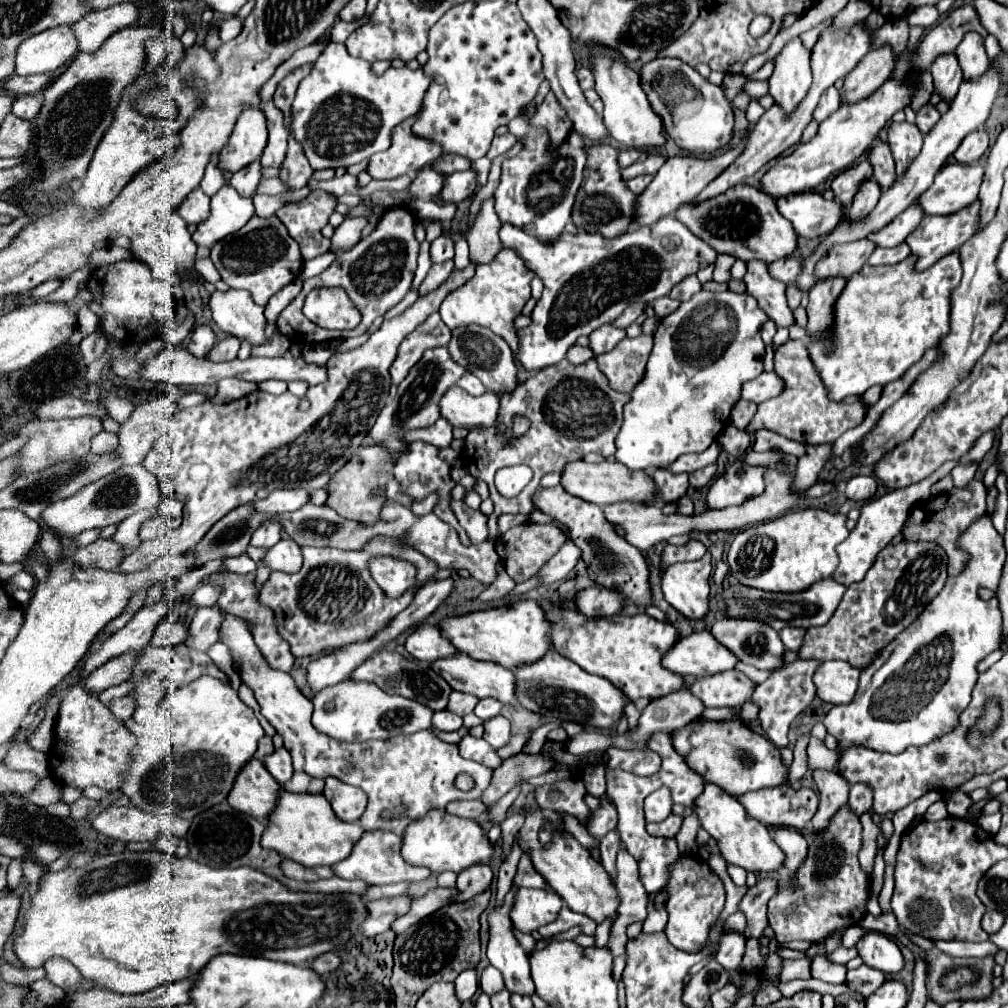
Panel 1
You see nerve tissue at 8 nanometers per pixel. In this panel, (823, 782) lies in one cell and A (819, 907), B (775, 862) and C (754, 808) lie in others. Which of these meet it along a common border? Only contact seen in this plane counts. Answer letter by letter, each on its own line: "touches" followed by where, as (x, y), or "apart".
A: touches (829, 821)
B: apart
C: touches (817, 807)

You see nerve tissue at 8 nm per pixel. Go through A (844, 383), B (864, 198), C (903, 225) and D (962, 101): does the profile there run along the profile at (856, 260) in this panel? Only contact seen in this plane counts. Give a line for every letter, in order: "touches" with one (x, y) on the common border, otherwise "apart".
A: touches (857, 271)
B: apart
C: touches (872, 241)
D: touches (829, 251)

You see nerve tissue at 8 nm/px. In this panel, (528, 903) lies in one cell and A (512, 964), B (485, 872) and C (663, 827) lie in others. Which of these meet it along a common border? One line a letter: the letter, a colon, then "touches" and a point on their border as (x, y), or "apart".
A: touches (511, 907)
B: apart
C: apart

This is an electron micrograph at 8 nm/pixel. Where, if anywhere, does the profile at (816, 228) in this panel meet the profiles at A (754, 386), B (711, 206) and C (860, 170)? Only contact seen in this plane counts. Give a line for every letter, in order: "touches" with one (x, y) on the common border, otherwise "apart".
A: apart
B: touches (785, 217)
C: touches (840, 203)

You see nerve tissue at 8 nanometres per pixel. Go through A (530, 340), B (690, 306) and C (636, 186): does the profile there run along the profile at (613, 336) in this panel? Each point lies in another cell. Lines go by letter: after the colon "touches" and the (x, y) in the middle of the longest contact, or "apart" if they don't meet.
A: touches (600, 326)
B: apart
C: apart

